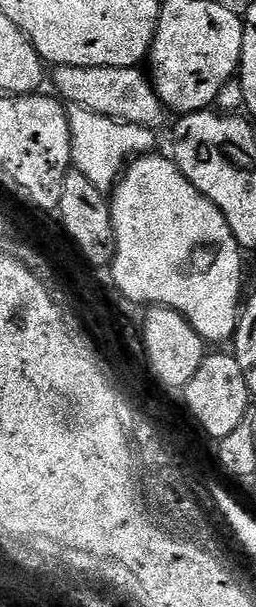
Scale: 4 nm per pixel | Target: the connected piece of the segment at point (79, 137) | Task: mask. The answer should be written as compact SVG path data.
M75 107L67 114L69 119L69 131L71 132L71 159L77 166L77 172L85 175L93 183L93 187L104 191L114 190L125 166L136 155L147 155L152 152L155 145L156 134L152 130L141 127L140 125L125 125L114 121L111 117L97 115L93 111Z

